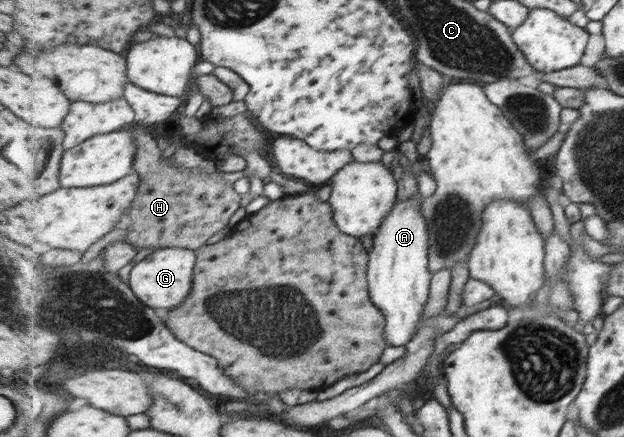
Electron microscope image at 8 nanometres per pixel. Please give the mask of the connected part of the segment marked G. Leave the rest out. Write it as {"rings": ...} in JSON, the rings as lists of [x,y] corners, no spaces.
{"rings":[[[174,247],[153,251],[130,269],[129,284],[147,306],[168,310],[187,300],[194,288],[197,252],[190,248]]]}

